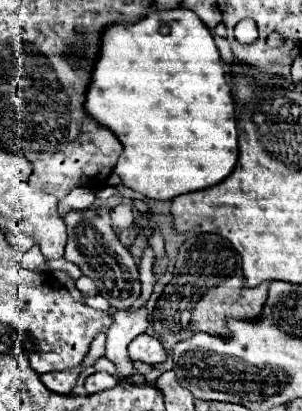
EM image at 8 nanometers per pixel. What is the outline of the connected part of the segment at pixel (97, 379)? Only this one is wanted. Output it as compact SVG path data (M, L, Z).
M96 371L94 375L90 375L90 377L84 381L84 387L86 387L88 393L98 393L98 391L116 387L116 383L118 383L118 379L112 377L110 373L106 373L106 371Z

